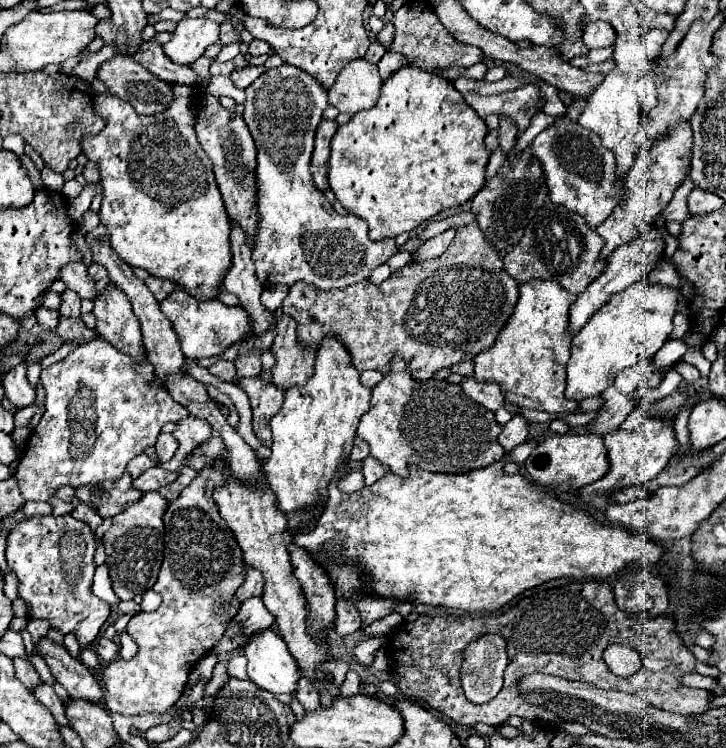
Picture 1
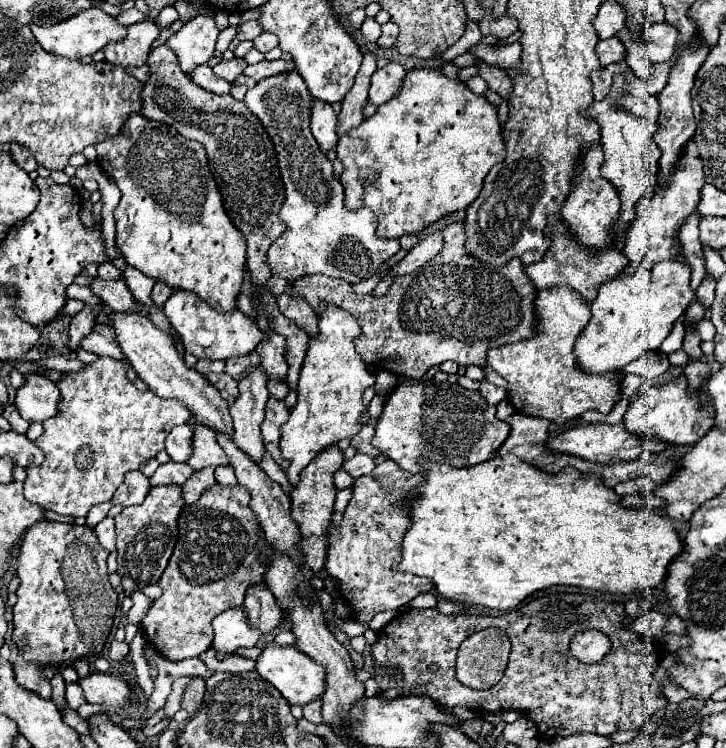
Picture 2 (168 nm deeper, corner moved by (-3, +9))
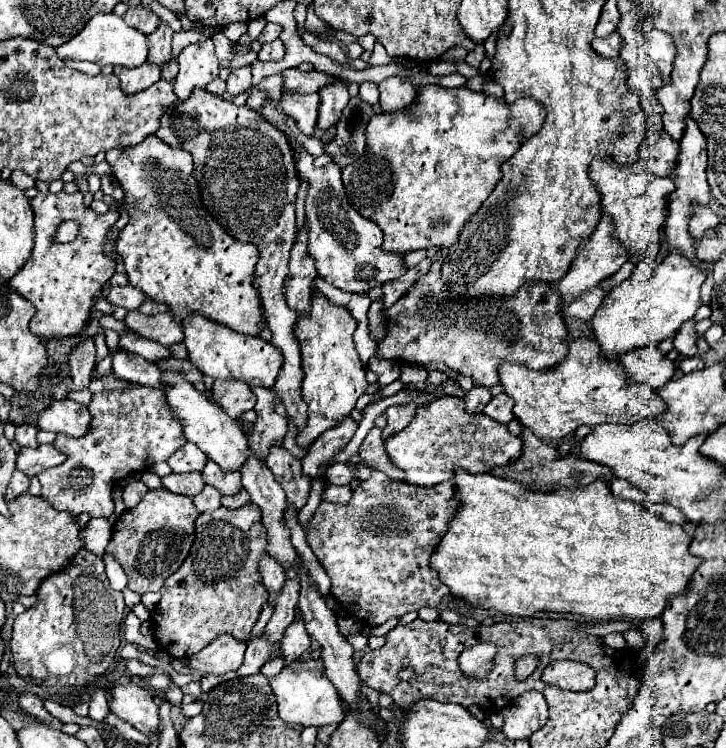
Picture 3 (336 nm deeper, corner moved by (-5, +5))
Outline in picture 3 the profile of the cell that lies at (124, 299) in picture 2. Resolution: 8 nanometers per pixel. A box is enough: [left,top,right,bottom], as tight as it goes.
[125,310,185,346]

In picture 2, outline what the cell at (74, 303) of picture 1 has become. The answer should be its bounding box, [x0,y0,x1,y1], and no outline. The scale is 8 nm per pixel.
[69,304,95,350]

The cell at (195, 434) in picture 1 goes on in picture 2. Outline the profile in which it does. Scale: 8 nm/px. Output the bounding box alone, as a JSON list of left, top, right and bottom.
[187,426,229,470]

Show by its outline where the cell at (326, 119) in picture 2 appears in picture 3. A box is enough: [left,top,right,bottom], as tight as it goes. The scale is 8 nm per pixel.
[281,94,319,136]

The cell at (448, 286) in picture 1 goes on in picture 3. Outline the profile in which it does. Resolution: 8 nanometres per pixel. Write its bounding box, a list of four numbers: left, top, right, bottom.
[379,260,569,388]

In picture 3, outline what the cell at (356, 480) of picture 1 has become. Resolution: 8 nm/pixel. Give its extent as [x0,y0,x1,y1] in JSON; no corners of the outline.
[321,486,351,504]

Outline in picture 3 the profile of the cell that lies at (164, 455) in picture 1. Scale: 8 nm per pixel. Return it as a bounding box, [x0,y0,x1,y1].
[167,442,207,472]

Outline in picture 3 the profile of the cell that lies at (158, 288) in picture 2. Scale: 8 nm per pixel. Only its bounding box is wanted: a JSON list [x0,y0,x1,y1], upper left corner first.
[139,298,167,316]

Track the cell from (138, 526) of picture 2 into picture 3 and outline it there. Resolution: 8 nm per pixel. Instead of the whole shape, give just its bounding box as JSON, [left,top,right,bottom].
[105,488,199,594]

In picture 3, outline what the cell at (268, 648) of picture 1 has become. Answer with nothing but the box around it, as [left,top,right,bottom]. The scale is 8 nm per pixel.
[271,660,345,726]

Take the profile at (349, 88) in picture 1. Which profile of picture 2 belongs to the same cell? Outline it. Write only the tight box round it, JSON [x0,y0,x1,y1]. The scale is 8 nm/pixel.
[369,62,405,106]

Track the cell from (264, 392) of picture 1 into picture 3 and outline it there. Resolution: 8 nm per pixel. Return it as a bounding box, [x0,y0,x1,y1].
[267,446,311,512]

